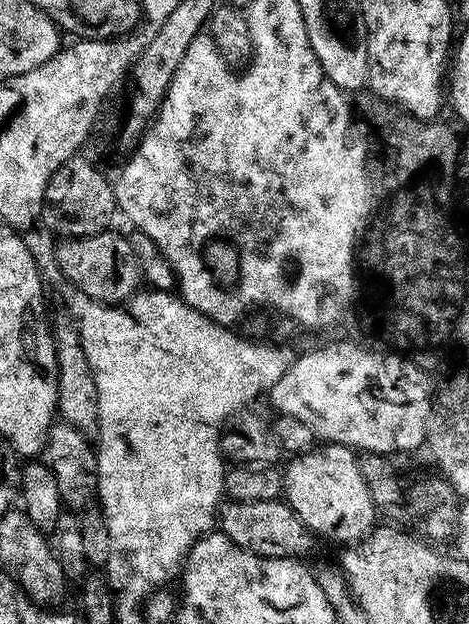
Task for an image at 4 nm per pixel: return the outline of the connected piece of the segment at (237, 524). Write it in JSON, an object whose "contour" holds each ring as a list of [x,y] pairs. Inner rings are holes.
{"contour":[[[284,500],[275,502],[230,502],[226,501],[219,510],[219,530],[220,533],[226,534],[233,543],[239,548],[251,551],[252,554],[258,554],[264,558],[295,558],[304,559],[304,554],[309,554],[313,550],[313,541],[315,535],[309,530],[303,520],[299,520],[299,516],[289,503]]]}

